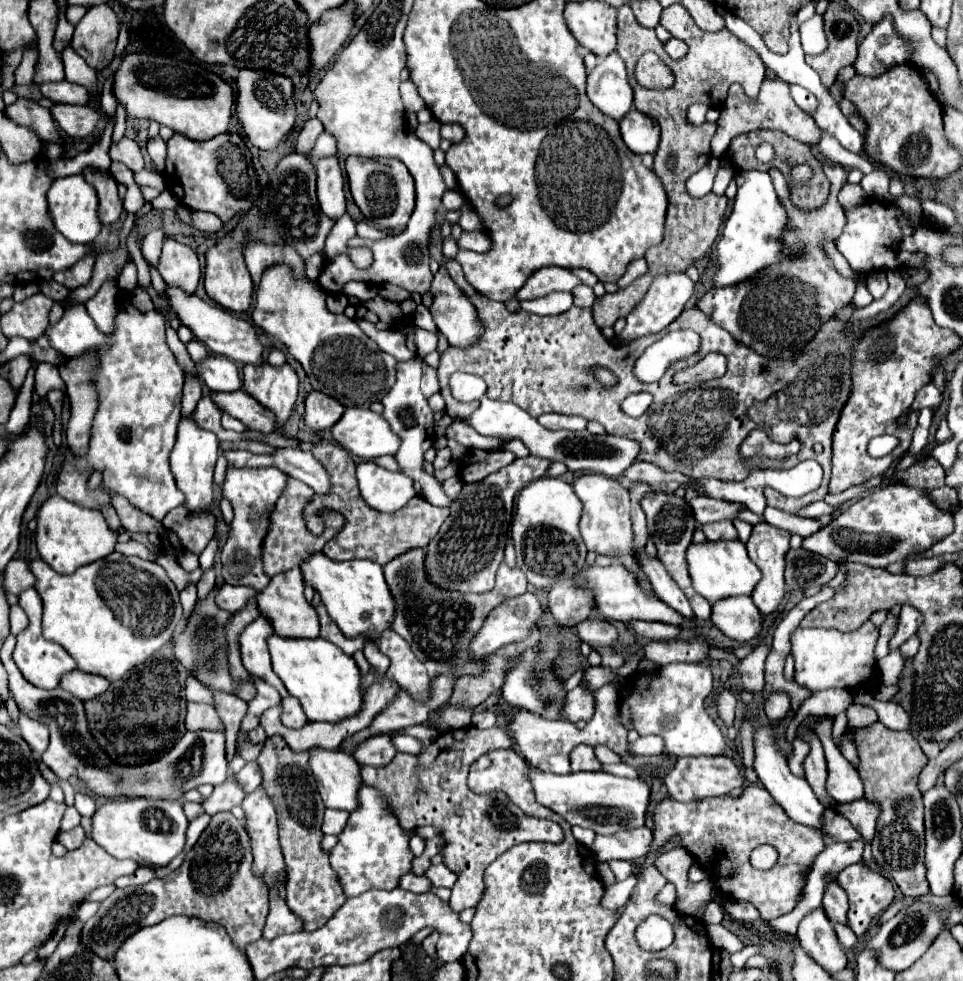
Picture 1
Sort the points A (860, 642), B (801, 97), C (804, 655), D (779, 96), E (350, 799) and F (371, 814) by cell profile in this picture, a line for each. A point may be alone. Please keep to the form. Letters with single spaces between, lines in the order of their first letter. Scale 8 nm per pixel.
A C
B
D
E
F

